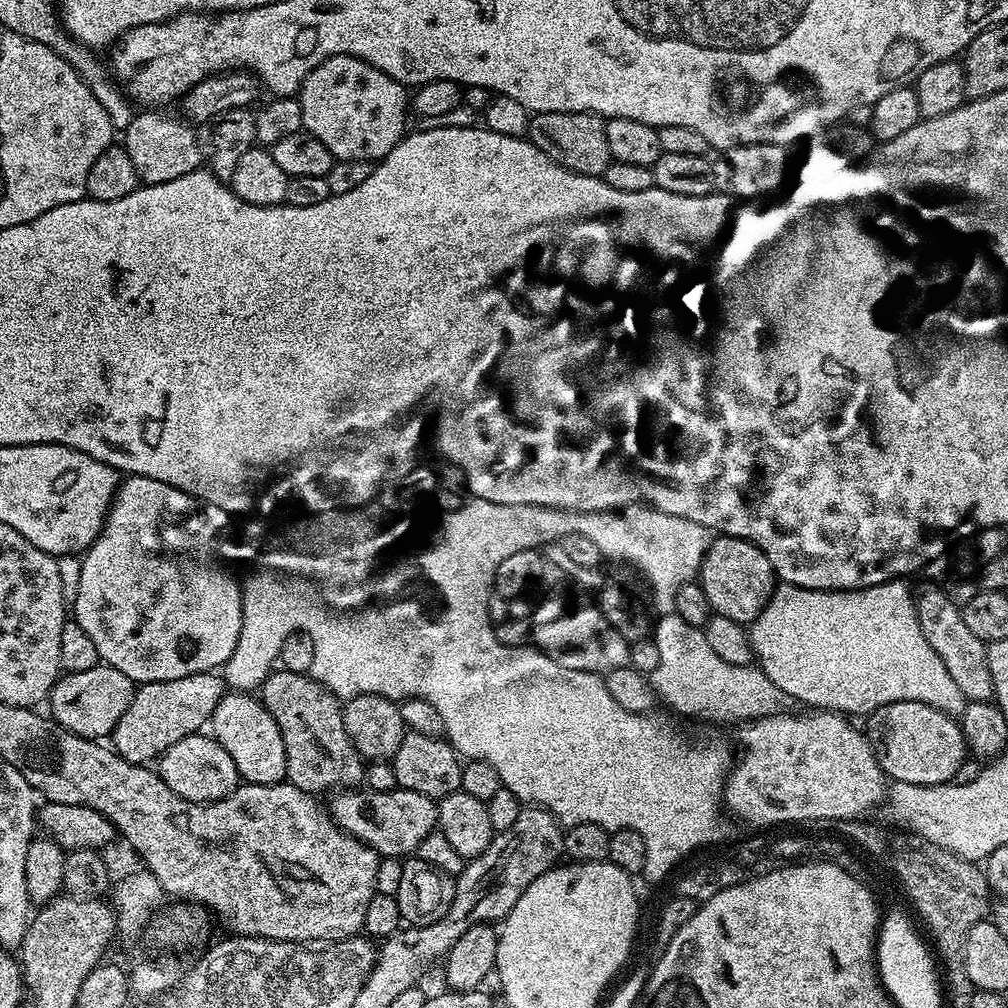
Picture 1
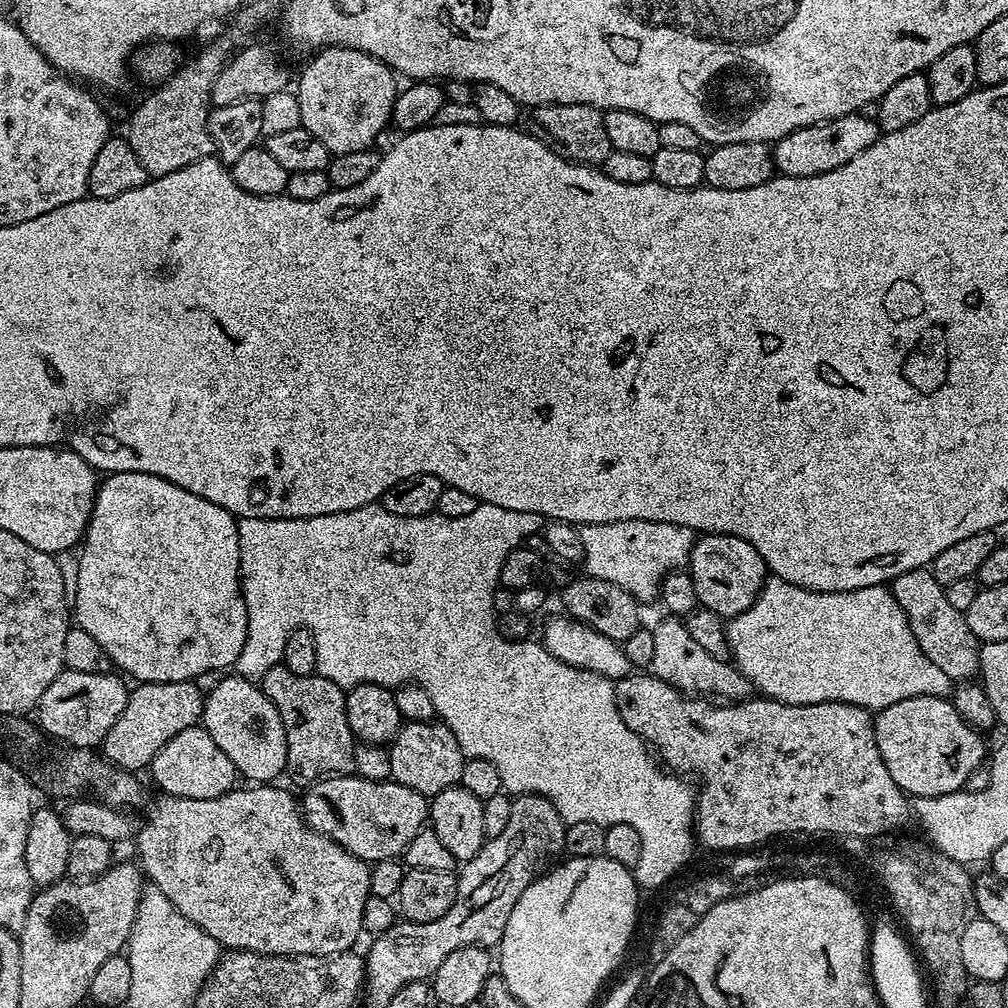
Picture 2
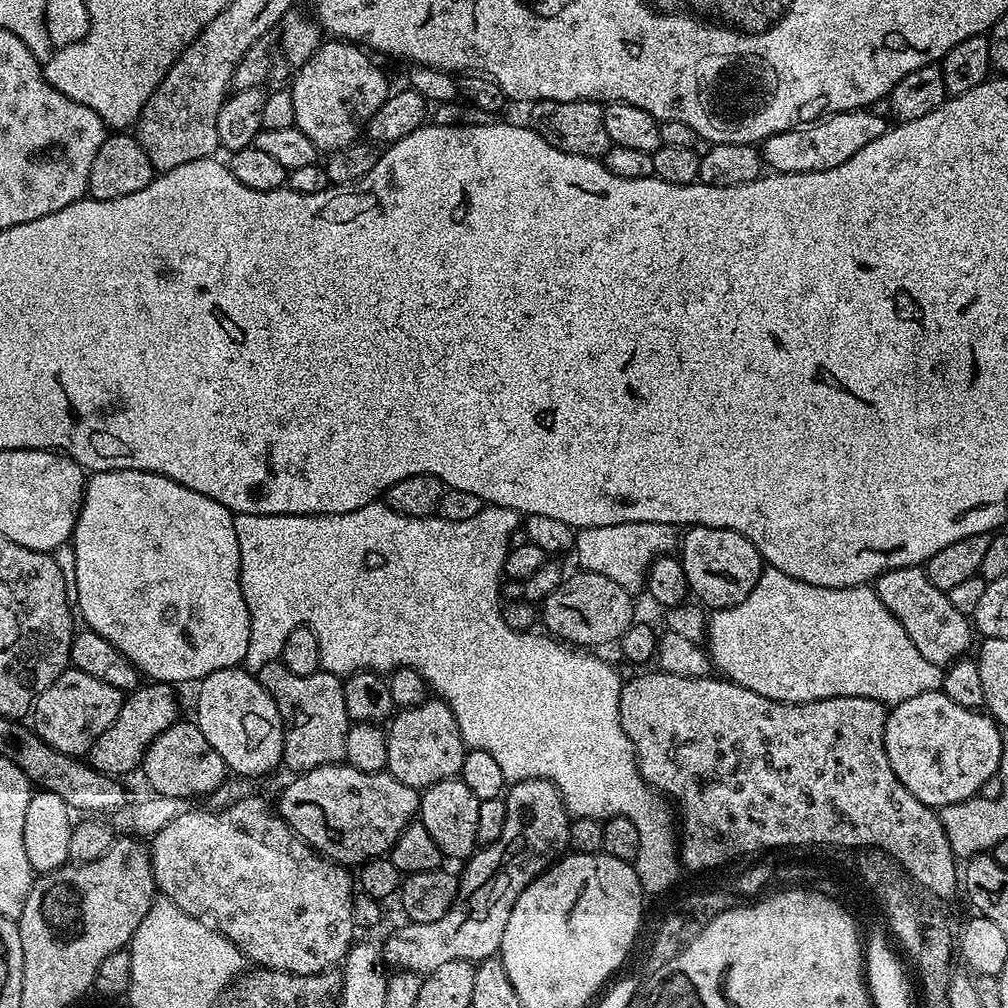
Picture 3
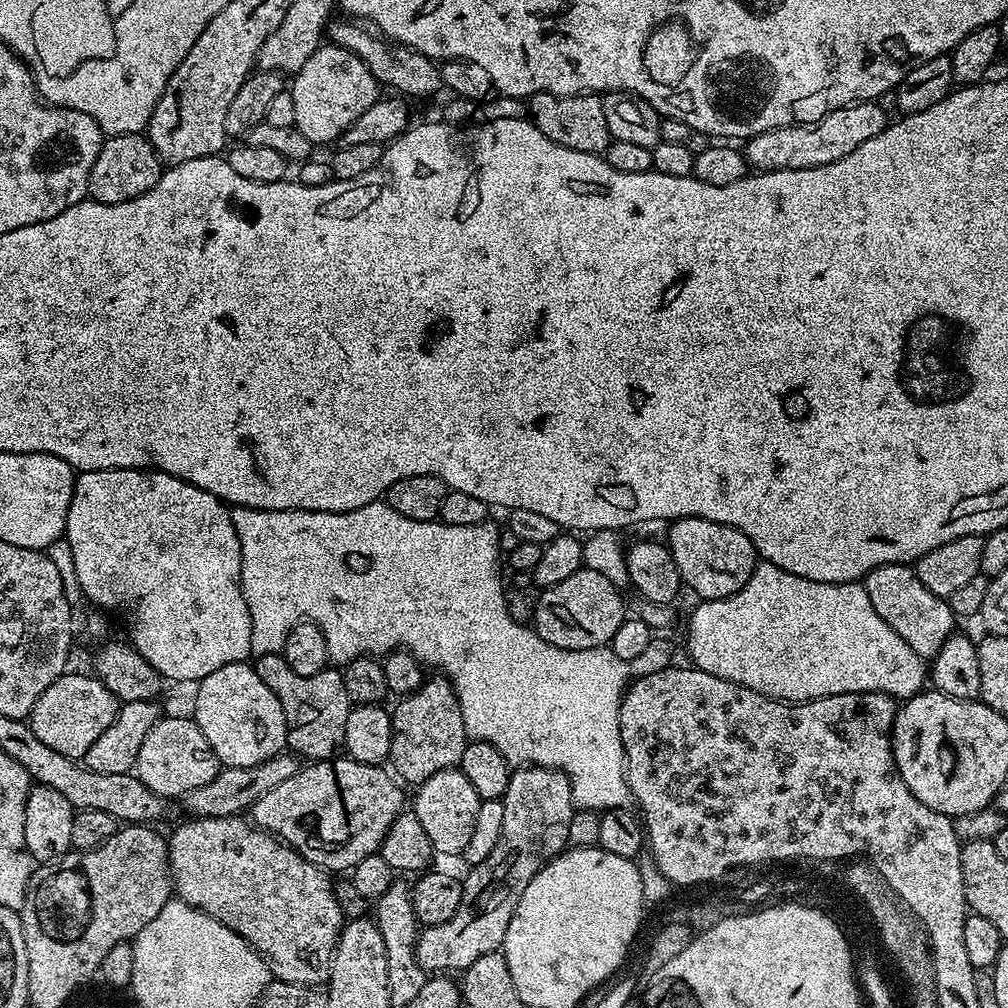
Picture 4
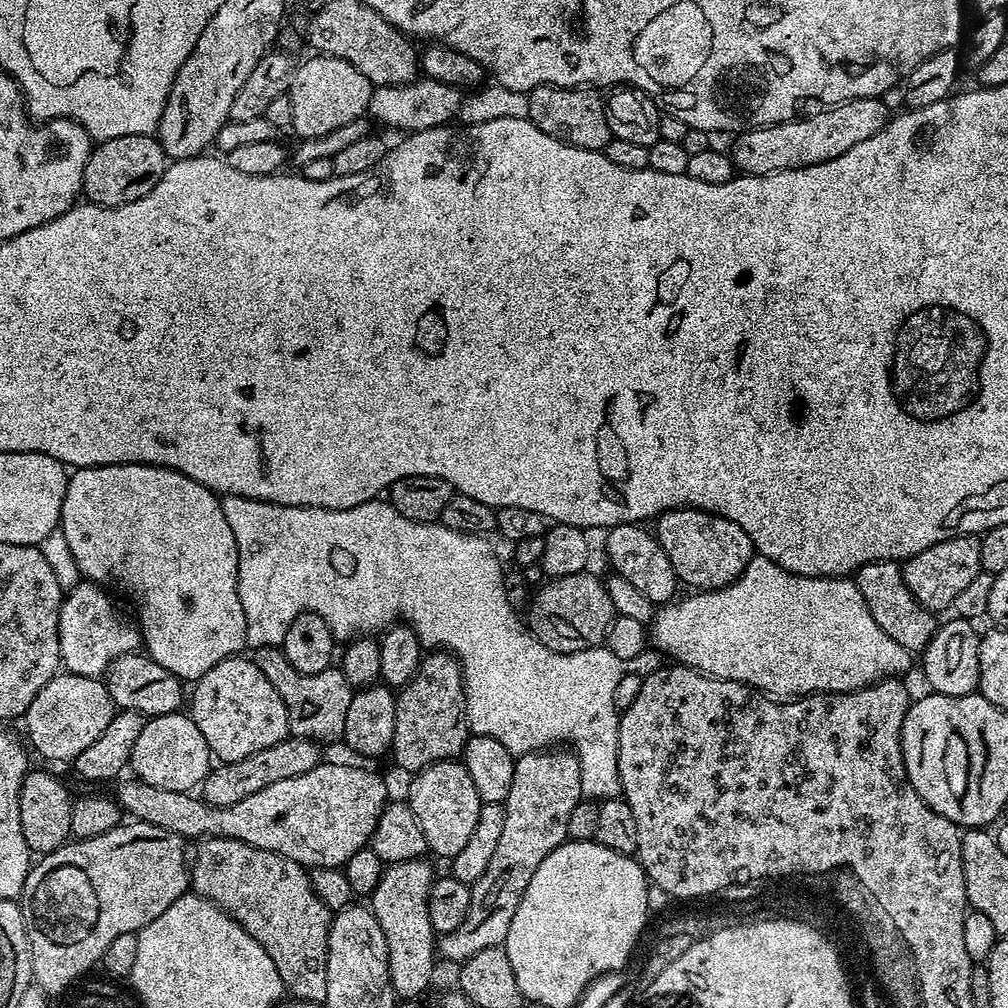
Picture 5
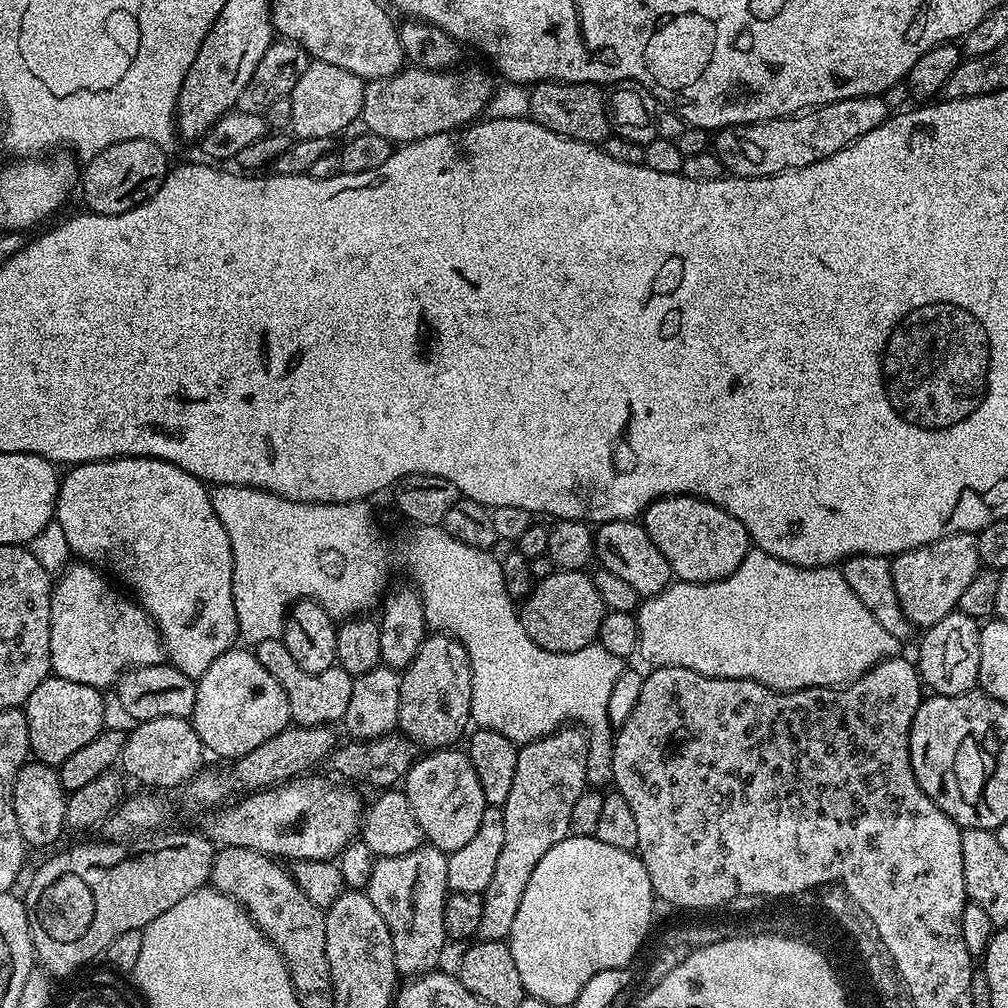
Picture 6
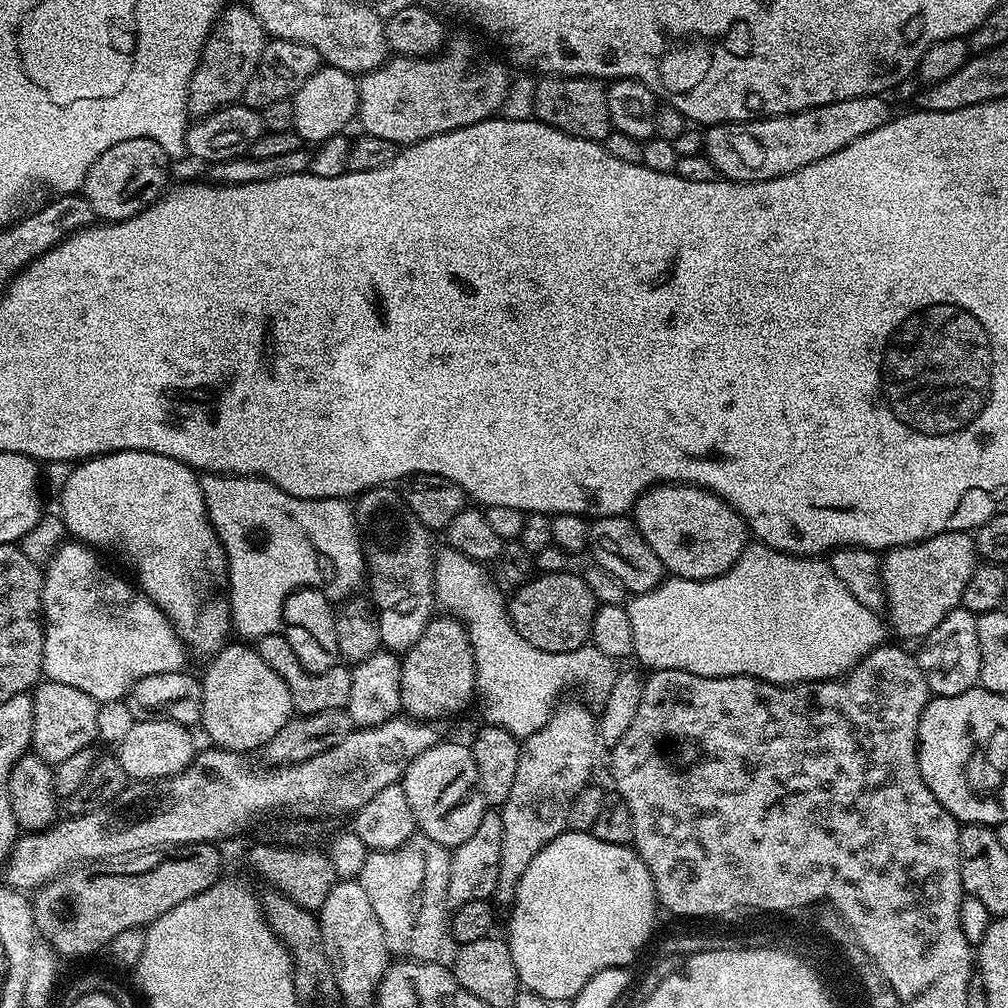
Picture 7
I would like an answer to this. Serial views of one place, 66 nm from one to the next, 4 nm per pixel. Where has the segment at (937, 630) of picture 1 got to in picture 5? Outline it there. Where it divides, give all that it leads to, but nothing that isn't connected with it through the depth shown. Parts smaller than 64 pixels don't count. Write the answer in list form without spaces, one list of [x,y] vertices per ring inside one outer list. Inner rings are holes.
[[[878,560],[871,564],[863,564],[856,569],[854,579],[866,606],[870,606],[870,614],[898,646],[913,654],[923,653],[924,647],[932,641],[938,627],[937,617],[928,608],[922,607],[910,594],[904,581],[904,569],[899,563],[890,560]]]

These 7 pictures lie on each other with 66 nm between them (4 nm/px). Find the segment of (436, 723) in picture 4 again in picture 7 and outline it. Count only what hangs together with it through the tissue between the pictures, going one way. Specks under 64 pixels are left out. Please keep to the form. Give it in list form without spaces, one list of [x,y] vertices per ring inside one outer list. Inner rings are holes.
[[[437,615],[400,661],[400,706],[417,722],[441,722],[460,712],[477,695],[476,663],[468,631],[461,621]]]

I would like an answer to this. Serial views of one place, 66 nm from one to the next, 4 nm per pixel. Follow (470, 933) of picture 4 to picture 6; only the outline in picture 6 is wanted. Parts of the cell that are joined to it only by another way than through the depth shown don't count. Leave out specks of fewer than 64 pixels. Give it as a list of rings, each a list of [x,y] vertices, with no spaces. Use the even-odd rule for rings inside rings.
[[[561,726],[540,740],[531,740],[518,751],[518,766],[510,798],[502,805],[506,818],[506,839],[498,854],[498,870],[490,878],[490,886],[482,893],[481,940],[507,941],[522,902],[522,890],[534,874],[534,866],[546,850],[558,846],[570,834],[570,810],[590,784],[588,774],[589,737],[579,727]]]

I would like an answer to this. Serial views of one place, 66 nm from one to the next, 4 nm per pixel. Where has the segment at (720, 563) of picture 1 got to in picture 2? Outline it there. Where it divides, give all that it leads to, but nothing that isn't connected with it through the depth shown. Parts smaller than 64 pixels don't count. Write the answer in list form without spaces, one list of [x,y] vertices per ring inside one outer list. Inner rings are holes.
[[[704,534],[692,548],[690,571],[700,604],[714,614],[731,618],[742,614],[764,588],[766,565],[749,540],[723,534]]]

